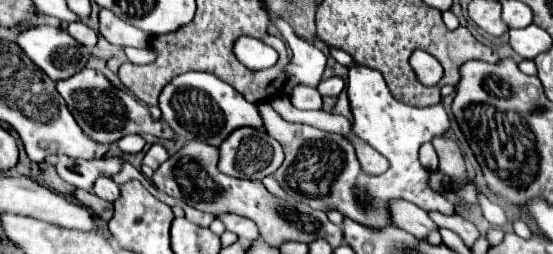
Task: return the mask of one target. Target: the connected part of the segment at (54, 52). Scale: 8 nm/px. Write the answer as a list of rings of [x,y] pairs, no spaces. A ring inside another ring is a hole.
[[[36,25],[36,27],[28,27],[22,29],[16,37],[16,43],[22,47],[22,51],[52,79],[68,79],[74,73],[78,73],[80,69],[86,67],[86,61],[90,57],[88,47],[80,45],[72,35],[68,35],[68,31],[60,29],[60,27],[50,27],[50,25]]]

